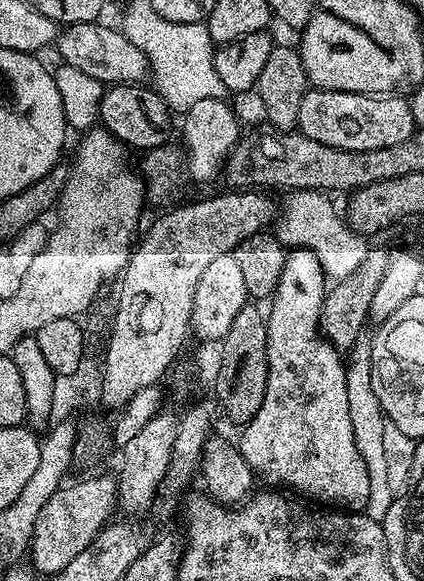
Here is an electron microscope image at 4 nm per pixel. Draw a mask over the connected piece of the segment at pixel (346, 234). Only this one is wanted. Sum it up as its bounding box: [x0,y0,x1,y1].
[275,189,370,279]

